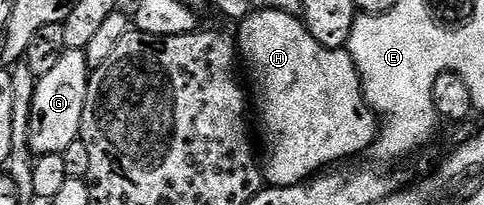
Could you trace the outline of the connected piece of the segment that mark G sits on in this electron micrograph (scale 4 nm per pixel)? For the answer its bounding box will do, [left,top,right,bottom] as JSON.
[30,51,89,155]

